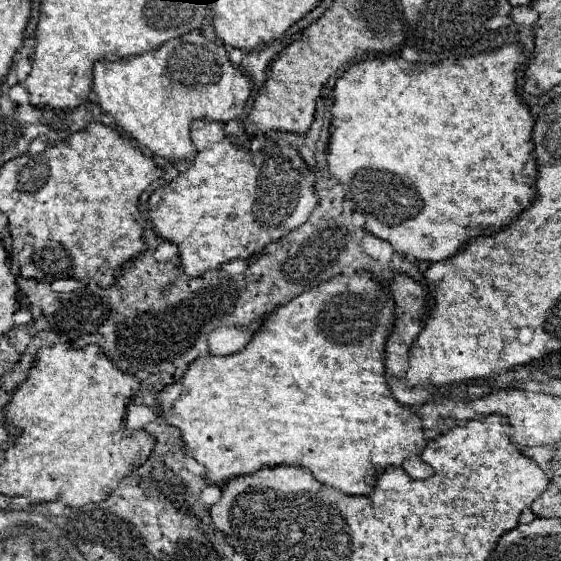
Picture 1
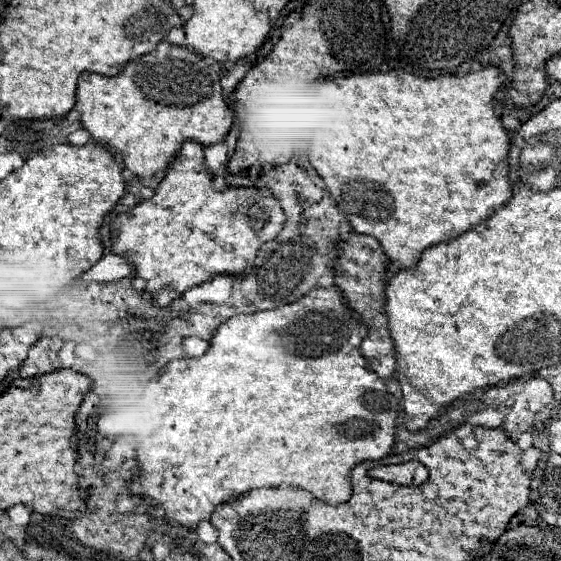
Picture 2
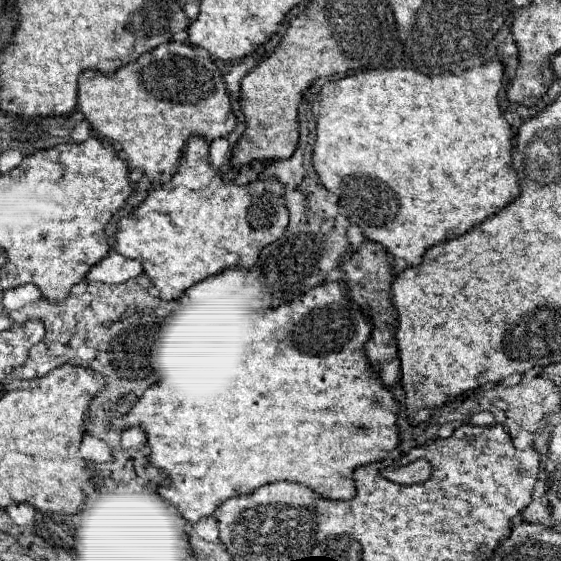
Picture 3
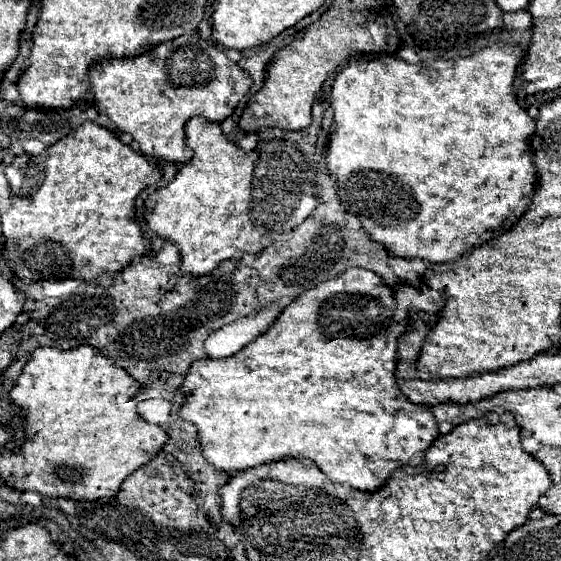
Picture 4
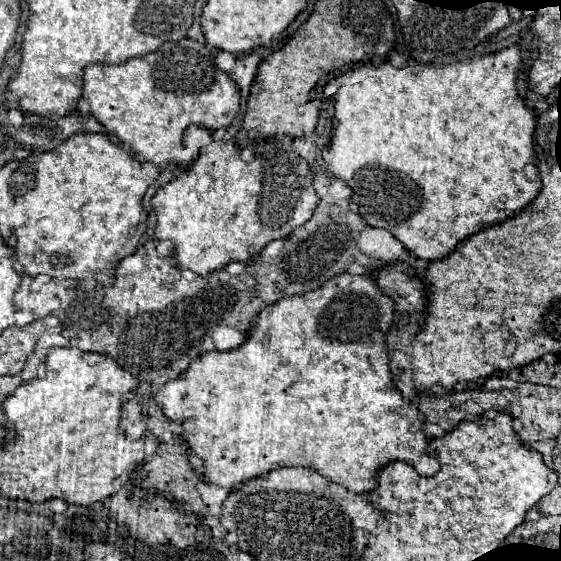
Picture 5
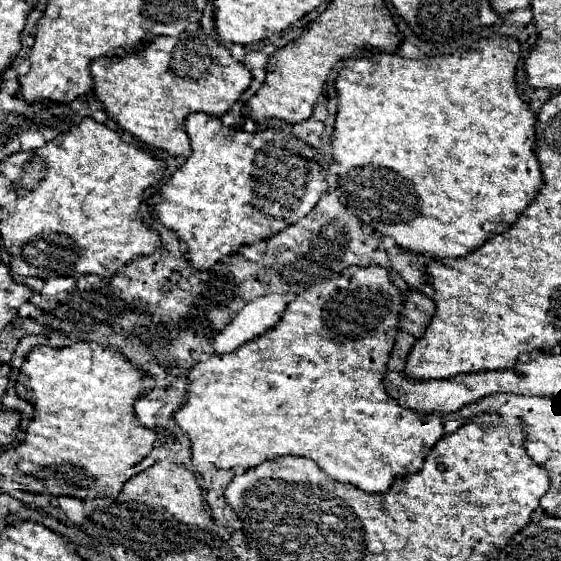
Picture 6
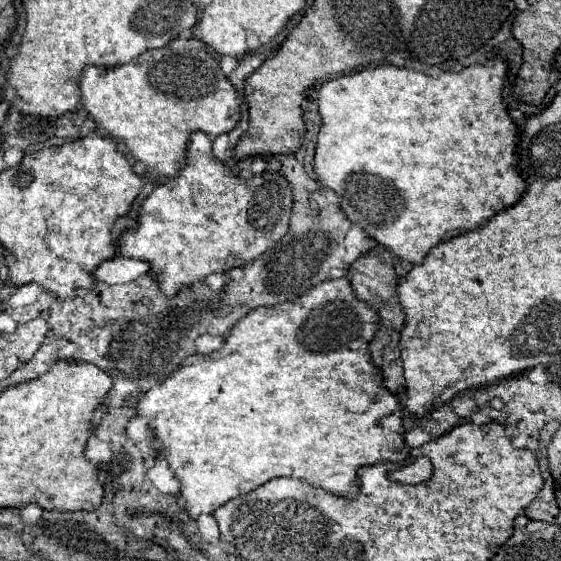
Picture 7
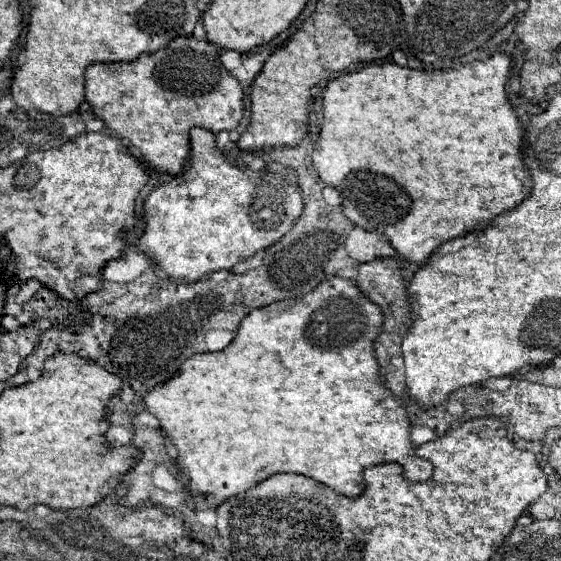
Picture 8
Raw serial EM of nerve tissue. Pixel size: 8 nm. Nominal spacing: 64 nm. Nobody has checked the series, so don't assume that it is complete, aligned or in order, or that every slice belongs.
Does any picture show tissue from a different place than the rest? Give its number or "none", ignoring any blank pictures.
none

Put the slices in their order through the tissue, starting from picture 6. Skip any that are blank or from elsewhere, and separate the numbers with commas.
6, 4, 1, 5, 8, 7, 3, 2

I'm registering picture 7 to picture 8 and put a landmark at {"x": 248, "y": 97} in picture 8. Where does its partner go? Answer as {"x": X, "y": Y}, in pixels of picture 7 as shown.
{"x": 248, "y": 97}

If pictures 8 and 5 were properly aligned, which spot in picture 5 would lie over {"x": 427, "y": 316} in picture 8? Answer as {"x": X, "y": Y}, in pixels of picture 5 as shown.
{"x": 434, "y": 313}

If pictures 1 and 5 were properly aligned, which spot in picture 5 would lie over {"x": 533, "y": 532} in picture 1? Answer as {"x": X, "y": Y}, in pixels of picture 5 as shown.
{"x": 540, "y": 529}

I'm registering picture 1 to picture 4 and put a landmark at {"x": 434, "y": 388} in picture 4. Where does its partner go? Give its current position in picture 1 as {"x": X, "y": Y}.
{"x": 427, "y": 391}

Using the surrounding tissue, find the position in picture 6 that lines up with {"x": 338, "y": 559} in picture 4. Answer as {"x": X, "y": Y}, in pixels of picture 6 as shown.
{"x": 340, "y": 560}

